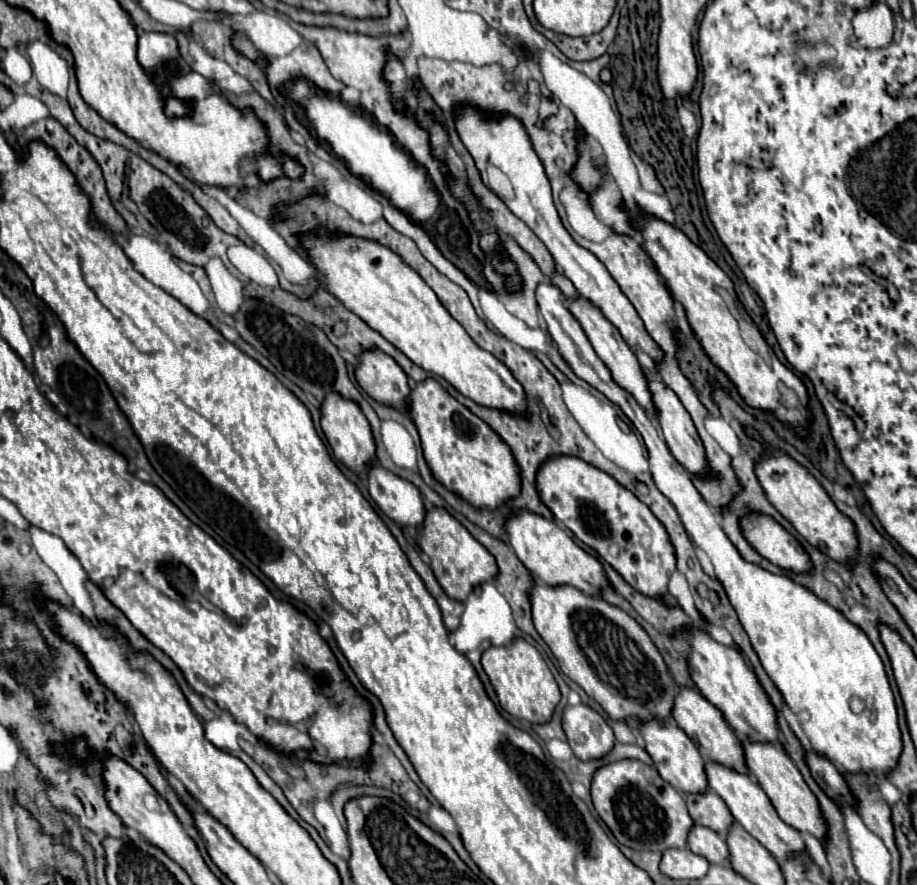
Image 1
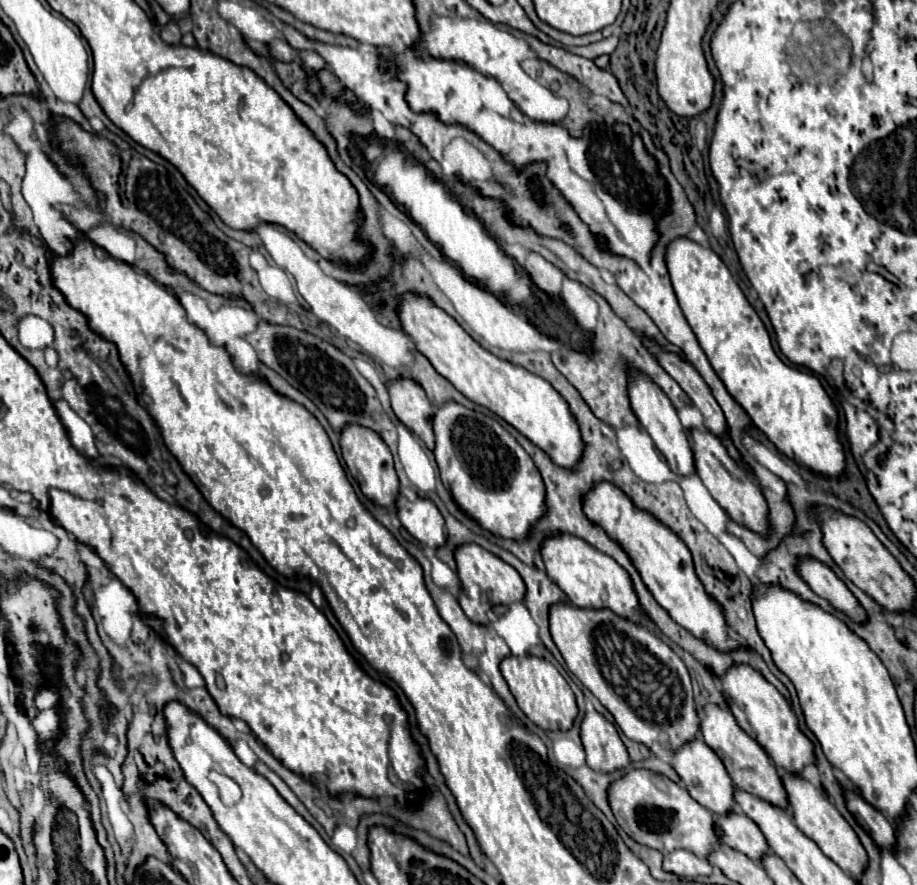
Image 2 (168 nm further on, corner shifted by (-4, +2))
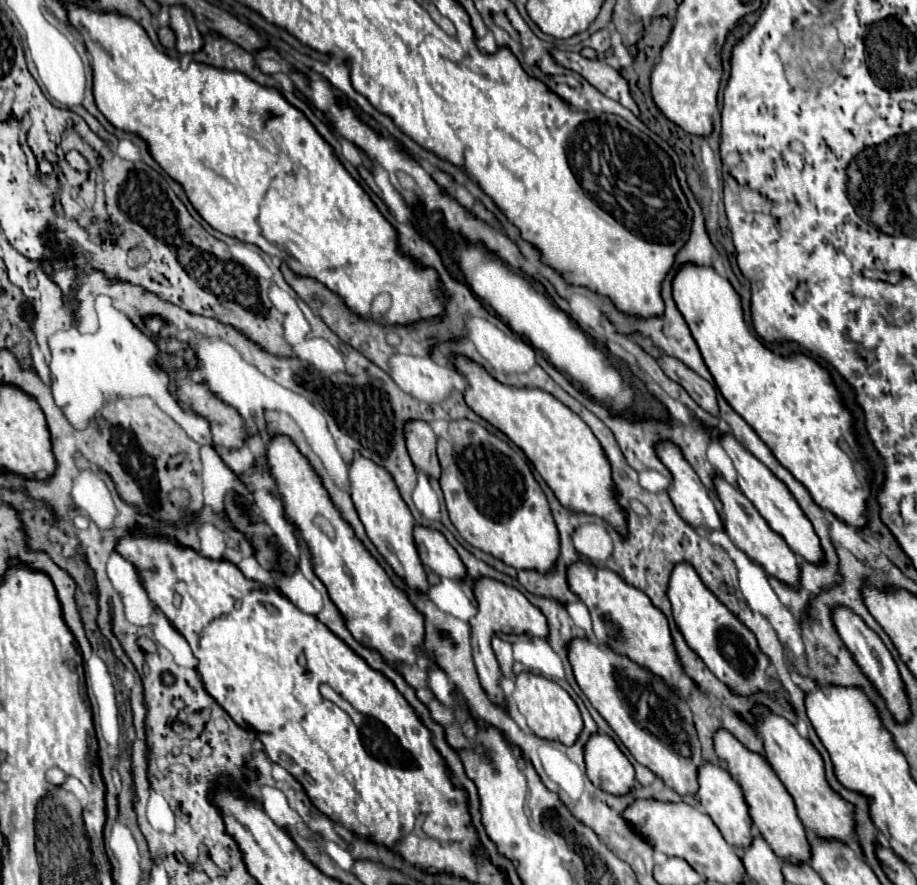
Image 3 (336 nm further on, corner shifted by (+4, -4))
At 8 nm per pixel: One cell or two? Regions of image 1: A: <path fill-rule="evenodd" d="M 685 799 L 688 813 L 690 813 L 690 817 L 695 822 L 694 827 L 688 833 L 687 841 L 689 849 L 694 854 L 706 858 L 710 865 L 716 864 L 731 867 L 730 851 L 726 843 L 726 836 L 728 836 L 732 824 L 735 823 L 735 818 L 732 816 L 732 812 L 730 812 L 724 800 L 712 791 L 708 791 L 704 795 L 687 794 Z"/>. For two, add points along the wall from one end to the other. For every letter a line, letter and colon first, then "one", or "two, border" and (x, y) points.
A: two, border (695, 825), (705, 825), (725, 837)

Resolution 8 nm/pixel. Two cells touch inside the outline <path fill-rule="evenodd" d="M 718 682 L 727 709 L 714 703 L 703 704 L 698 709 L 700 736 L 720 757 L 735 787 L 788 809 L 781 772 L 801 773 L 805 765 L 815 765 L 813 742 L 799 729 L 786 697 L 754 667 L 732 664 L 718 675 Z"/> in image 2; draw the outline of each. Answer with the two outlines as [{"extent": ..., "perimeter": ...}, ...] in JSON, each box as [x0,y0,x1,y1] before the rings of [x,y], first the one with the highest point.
[{"extent":[718,663,815,772],"perimeter":[[[736,663],[718,675],[720,693],[738,726],[756,740],[780,772],[799,772],[805,765],[815,765],[814,745],[801,732],[789,701],[761,672],[749,664]]]},{"extent":[698,703,788,809],"perimeter":[[[708,703],[703,704],[698,712],[700,712],[700,736],[703,737],[708,747],[712,748],[720,757],[735,787],[750,792],[753,796],[759,796],[760,799],[764,799],[770,804],[788,809],[787,794],[782,784],[780,770],[776,769],[772,759],[768,757],[760,744],[757,744],[756,740],[753,740],[738,726],[731,710],[721,708],[718,704]]]}]

